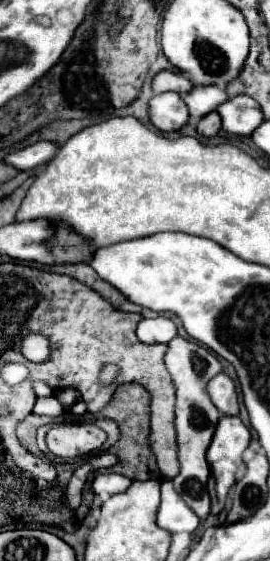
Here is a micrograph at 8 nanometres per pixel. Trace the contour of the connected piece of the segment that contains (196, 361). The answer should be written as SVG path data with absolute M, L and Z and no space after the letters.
M173 337L173 341L167 343L165 353L165 365L171 373L171 379L177 387L177 403L175 403L175 431L177 431L177 449L179 449L179 475L173 479L175 491L181 495L181 499L201 517L205 519L209 515L209 495L207 495L207 479L209 479L209 465L205 461L207 447L211 443L211 437L215 433L217 421L221 417L219 409L209 399L205 385L211 377L221 373L221 363L217 357L203 345L187 341L183 337Z

